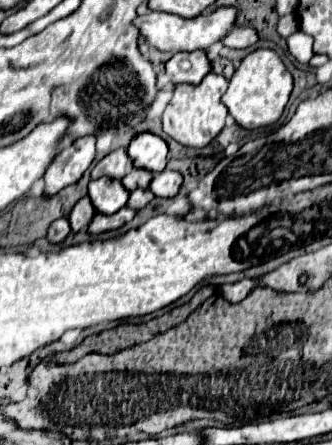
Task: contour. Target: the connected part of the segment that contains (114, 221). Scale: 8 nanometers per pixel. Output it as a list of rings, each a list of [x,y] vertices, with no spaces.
[[[121,208],[121,212],[115,212],[113,216],[105,216],[105,214],[95,214],[91,224],[89,224],[89,232],[91,234],[101,234],[101,232],[107,232],[107,230],[117,230],[121,228],[125,222],[129,222],[131,218],[135,216],[135,210],[133,208]]]

